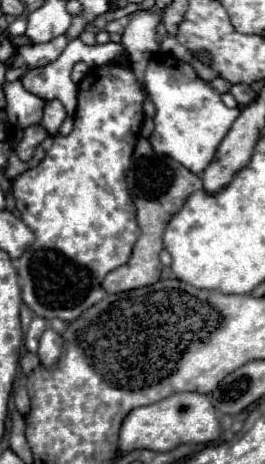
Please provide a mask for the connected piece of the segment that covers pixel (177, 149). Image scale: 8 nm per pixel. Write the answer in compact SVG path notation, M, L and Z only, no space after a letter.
M174 57L168 61L149 61L145 69L145 91L157 109L153 117L155 129L149 137L151 147L157 153L175 159L191 173L201 175L213 161L213 155L233 121L239 117L239 109L229 109L221 101L221 93L203 81L193 65Z

